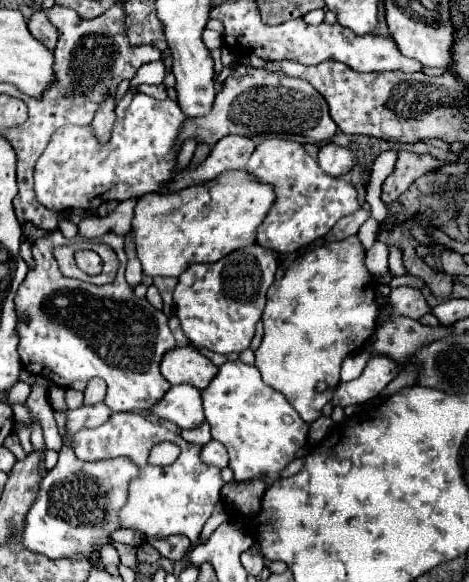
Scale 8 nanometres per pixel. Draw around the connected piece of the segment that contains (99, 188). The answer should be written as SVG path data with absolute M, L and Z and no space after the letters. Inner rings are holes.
M136 94L124 120L114 124L112 138L106 144L96 142L90 126L58 128L34 166L36 200L50 210L96 210L106 200L122 202L156 192L172 178L176 158L172 142L184 118L174 100L154 100L146 94Z

